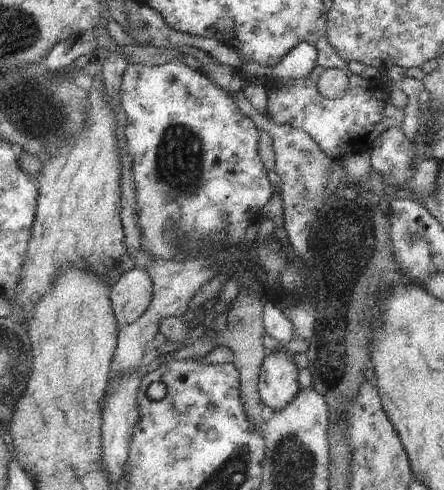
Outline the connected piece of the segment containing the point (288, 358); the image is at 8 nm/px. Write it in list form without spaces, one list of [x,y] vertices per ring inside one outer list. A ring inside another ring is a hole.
[[[288,351],[268,355],[264,361],[259,389],[271,412],[284,411],[300,394],[300,369]]]

